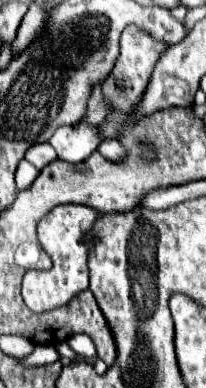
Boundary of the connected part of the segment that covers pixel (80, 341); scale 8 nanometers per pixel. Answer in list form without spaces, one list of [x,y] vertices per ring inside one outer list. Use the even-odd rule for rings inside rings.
[[[72,334],[68,338],[68,346],[82,358],[96,358],[96,346],[86,334]]]

